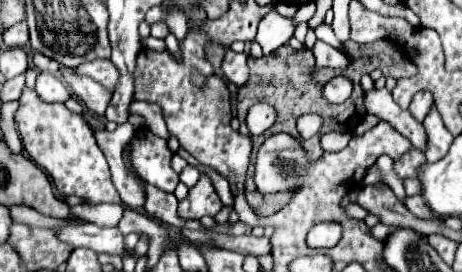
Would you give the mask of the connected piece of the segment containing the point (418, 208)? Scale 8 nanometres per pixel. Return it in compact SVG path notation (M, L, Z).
M415 195L415 197L407 197L405 207L407 207L415 217L419 217L419 219L429 219L429 221L441 219L441 217L437 217L433 211L429 211L427 203L425 203L423 197L419 197L419 195Z

